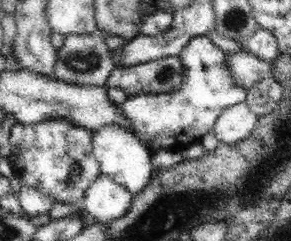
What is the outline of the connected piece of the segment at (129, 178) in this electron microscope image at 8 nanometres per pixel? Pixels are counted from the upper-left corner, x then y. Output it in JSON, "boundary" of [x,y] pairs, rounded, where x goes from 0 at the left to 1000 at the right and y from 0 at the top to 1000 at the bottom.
{"boundary":[[[402,515],[344,523],[337,539],[316,548],[316,564],[320,635],[337,668],[347,722],[361,722],[405,763],[430,772],[447,805],[474,805],[512,759],[533,701],[515,660],[526,643],[519,622],[460,560],[460,548]]]}

